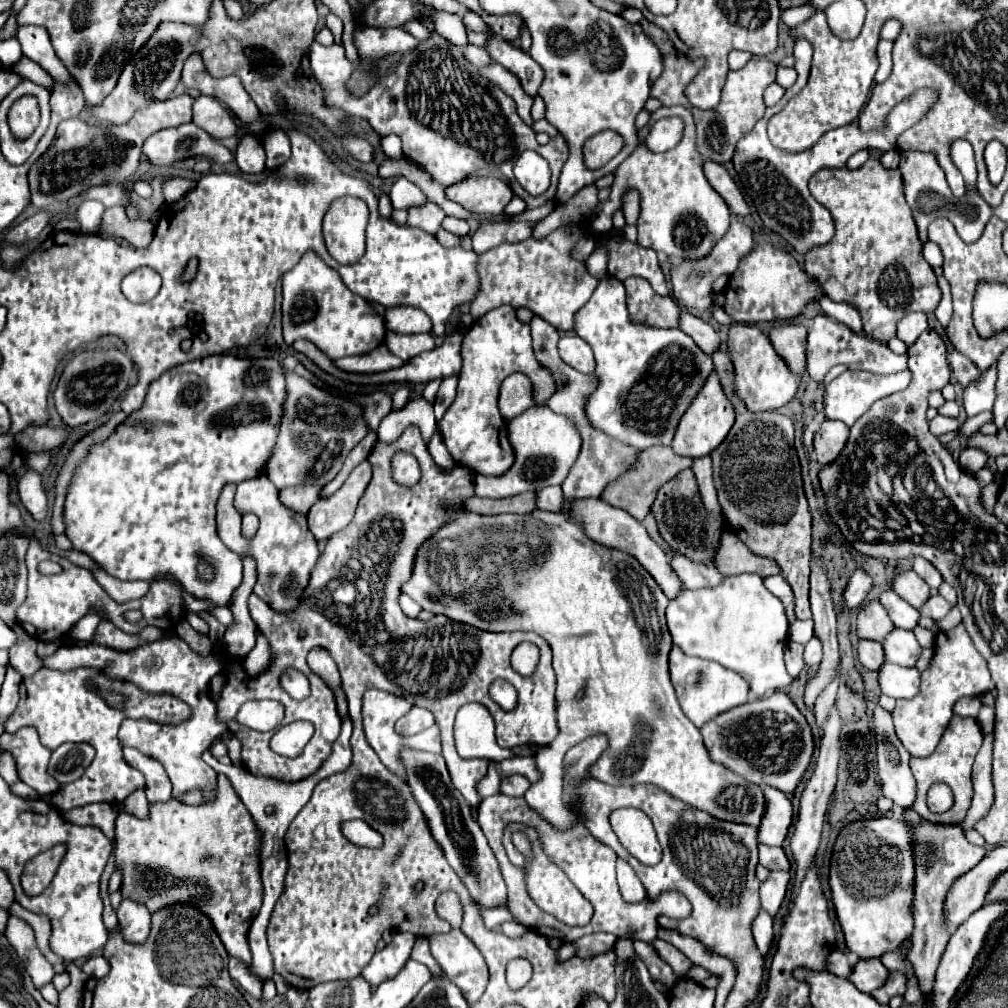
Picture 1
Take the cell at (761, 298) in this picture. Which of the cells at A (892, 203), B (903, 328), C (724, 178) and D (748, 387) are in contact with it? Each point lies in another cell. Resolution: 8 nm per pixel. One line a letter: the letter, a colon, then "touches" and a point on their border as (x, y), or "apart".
A: touches (814, 279)
B: apart
C: apart
D: touches (747, 323)

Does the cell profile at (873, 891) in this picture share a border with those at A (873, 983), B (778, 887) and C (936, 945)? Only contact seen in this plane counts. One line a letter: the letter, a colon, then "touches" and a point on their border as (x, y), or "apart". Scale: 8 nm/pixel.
A: touches (869, 959)
B: apart
C: touches (913, 891)

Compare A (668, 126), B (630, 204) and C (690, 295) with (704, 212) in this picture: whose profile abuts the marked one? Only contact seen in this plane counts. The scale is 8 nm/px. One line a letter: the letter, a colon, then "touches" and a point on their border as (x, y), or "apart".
A: touches (671, 148)
B: touches (638, 202)
C: touches (710, 249)

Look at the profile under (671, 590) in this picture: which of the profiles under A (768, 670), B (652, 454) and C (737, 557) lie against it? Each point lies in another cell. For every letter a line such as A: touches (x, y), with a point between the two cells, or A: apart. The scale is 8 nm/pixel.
A: touches (678, 595)
B: touches (621, 508)
C: apart

